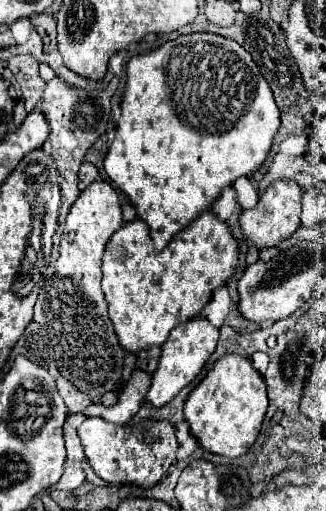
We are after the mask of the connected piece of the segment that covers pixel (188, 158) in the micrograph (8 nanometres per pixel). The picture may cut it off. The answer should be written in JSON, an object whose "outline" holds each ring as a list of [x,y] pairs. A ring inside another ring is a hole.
{"outline":[[[215,33],[179,35],[175,41],[167,41],[165,45],[161,45],[159,49],[155,49],[151,53],[141,53],[137,57],[131,57],[131,61],[127,63],[127,83],[125,83],[125,95],[121,101],[121,119],[117,125],[115,141],[105,157],[105,173],[131,199],[131,205],[135,207],[137,217],[149,225],[149,229],[151,229],[149,235],[151,235],[155,247],[161,251],[167,247],[171,237],[177,235],[181,229],[185,229],[191,221],[195,221],[195,217],[199,217],[199,213],[205,213],[207,209],[211,209],[213,201],[221,195],[221,191],[225,187],[233,185],[235,179],[239,179],[239,177],[253,175],[265,163],[279,125],[281,125],[281,111],[273,101],[273,93],[271,93],[267,81],[263,79],[263,75],[259,73],[257,65],[253,63],[251,55],[239,43],[225,39],[221,35],[215,35]]]}

